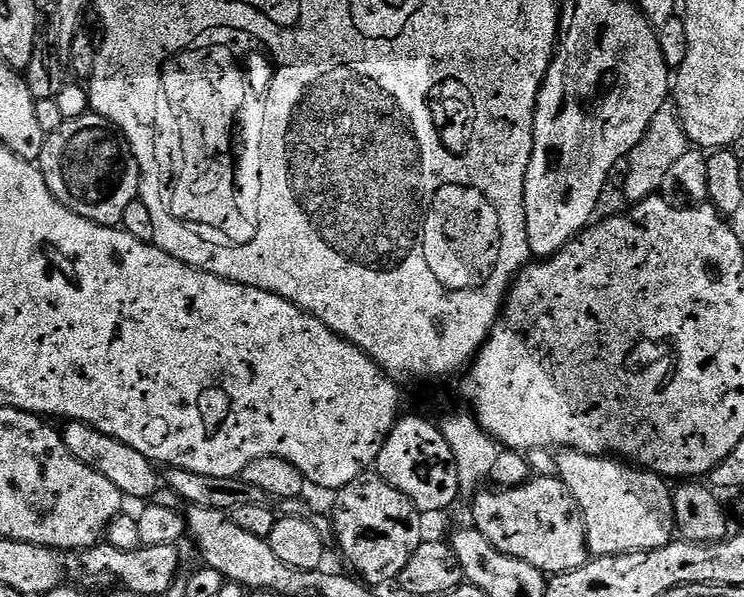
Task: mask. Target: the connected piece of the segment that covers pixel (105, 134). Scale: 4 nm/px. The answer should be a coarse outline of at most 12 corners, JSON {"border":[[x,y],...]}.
{"border":[[95,114],[48,134],[38,167],[59,204],[123,225],[140,194],[128,140]]}

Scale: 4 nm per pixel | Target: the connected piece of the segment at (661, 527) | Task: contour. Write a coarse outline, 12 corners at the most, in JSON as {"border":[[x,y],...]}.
{"border":[[555,454],[593,557],[653,552],[678,532],[665,477]]}

